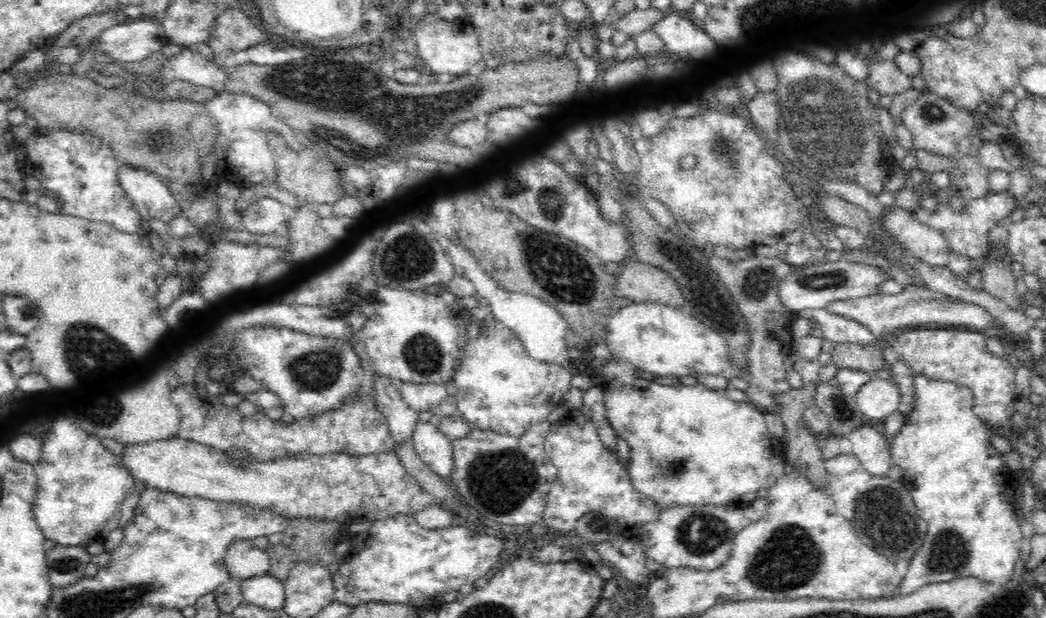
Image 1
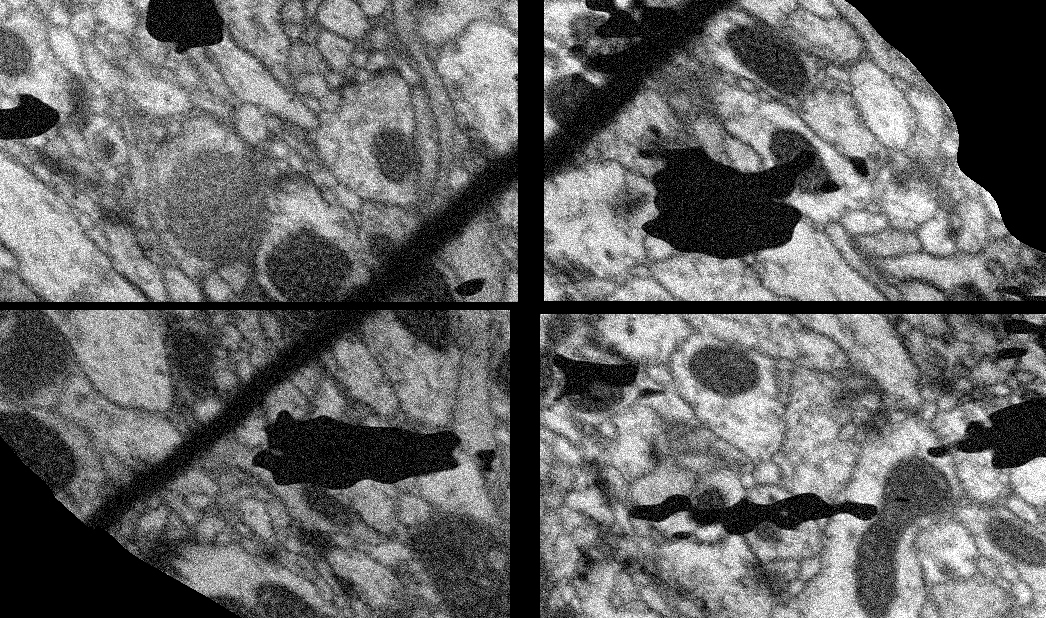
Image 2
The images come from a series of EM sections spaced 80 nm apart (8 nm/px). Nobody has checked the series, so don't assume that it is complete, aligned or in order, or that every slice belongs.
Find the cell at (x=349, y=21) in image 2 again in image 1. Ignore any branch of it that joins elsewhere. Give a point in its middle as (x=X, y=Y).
(x=879, y=397)

